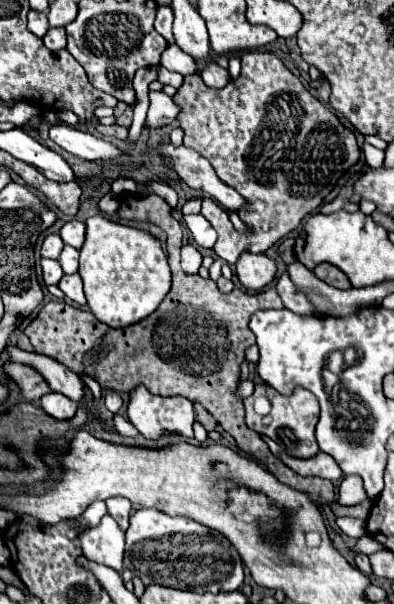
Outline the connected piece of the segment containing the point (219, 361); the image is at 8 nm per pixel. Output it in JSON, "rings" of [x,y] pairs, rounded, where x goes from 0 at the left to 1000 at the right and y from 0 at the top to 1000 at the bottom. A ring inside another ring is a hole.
{"rings":[[[299,323],[310,343],[299,343],[299,359],[315,359],[315,356],[330,356],[330,363],[355,363],[355,366],[381,366],[381,369],[396,369],[406,376],[421,379],[426,386],[426,399],[421,399],[421,409],[426,409],[426,435],[431,435],[431,445],[437,445],[437,478],[431,485],[416,492],[416,498],[406,502],[406,508],[381,522],[371,525],[365,531],[345,535],[345,538],[330,538],[330,541],[315,541],[315,545],[284,545],[254,531],[244,531],[244,525],[234,525],[228,515],[213,515],[213,512],[198,512],[198,508],[183,508],[183,505],[168,505],[157,498],[127,498],[117,508],[112,508],[112,522],[96,518],[91,528],[81,528],[66,541],[66,555],[86,575],[86,581],[96,584],[112,584],[122,591],[137,591],[142,598],[162,601],[178,614],[188,614],[203,627],[213,621],[234,624],[239,631],[249,631],[259,637],[259,644],[279,644],[279,647],[299,647],[299,651],[335,651],[350,637],[365,637],[381,651],[391,654],[462,654],[482,664],[503,664],[523,680],[533,680],[543,687],[543,694],[563,704],[563,710],[574,717],[584,717],[604,740],[650,757],[655,763],[665,763],[716,800],[756,810],[756,813],[772,813],[772,816],[787,816],[787,820],[812,820],[817,826],[838,829],[838,839],[853,853],[893,853],[893,856],[934,856],[939,853],[939,843],[944,843],[944,829],[929,826],[919,829],[914,836],[904,839],[868,839],[853,826],[848,826],[848,806],[843,806],[843,796],[832,793],[812,793],[812,790],[766,790],[756,783],[746,783],[741,776],[731,776],[721,767],[711,767],[690,750],[685,743],[675,747],[675,733],[660,727],[660,720],[650,714],[635,714],[619,700],[619,674],[614,674],[614,664],[594,657],[594,647],[599,647],[599,637],[609,631],[609,601],[619,598],[619,578],[645,571],[645,551],[635,548],[629,541],[629,531],[635,531],[635,522],[655,512],[716,512],[716,498],[701,485],[695,475],[675,478],[675,482],[655,482],[655,485],[624,485],[614,478],[594,478],[584,488],[563,488],[548,475],[548,465],[538,462],[513,462],[508,455],[472,455],[462,445],[457,445],[457,409],[462,409],[462,376],[457,369],[442,363],[437,356],[437,343],[401,323],[371,323],[371,326],[340,326],[340,323]]]}

